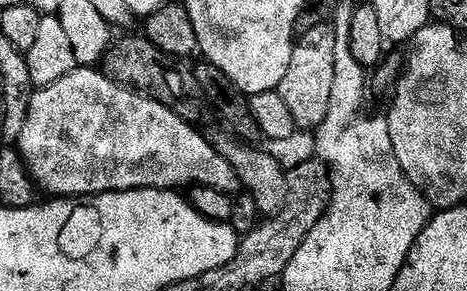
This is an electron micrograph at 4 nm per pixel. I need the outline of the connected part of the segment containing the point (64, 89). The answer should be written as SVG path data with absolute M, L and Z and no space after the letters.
M76 67L75 71L65 74L57 82L49 86L39 88L33 94L33 102L29 102L29 118L25 118L25 130L21 130L21 138L17 145L20 154L23 156L27 168L31 171L31 177L39 185L44 193L52 192L50 195L55 198L82 198L85 196L98 196L100 192L128 192L134 188L170 188L172 190L182 189L182 184L186 186L198 186L204 184L210 188L216 188L222 192L232 194L240 191L241 185L233 166L224 156L211 145L210 139L206 135L199 133L200 129L193 124L186 124L180 116L171 108L163 104L158 104L155 100L150 100L147 96L140 96L138 92L133 92L129 88L123 88L115 84L102 71L94 67Z

